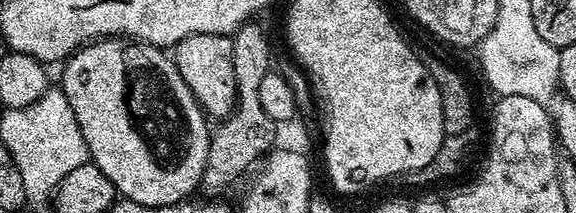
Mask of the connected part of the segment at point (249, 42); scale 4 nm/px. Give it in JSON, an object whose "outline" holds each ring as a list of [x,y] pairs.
{"outline":[[[254,20],[245,22],[232,35],[232,68],[236,72],[238,99],[230,117],[215,125],[210,135],[208,160],[200,187],[201,193],[208,194],[206,196],[222,196],[220,194],[224,193],[254,161],[257,163],[270,153],[275,145],[274,137],[280,130],[279,123],[274,122],[272,116],[268,116],[268,112],[264,112],[260,105],[260,84],[264,81],[264,76],[271,73],[272,60],[270,64],[270,42],[256,23]]]}

